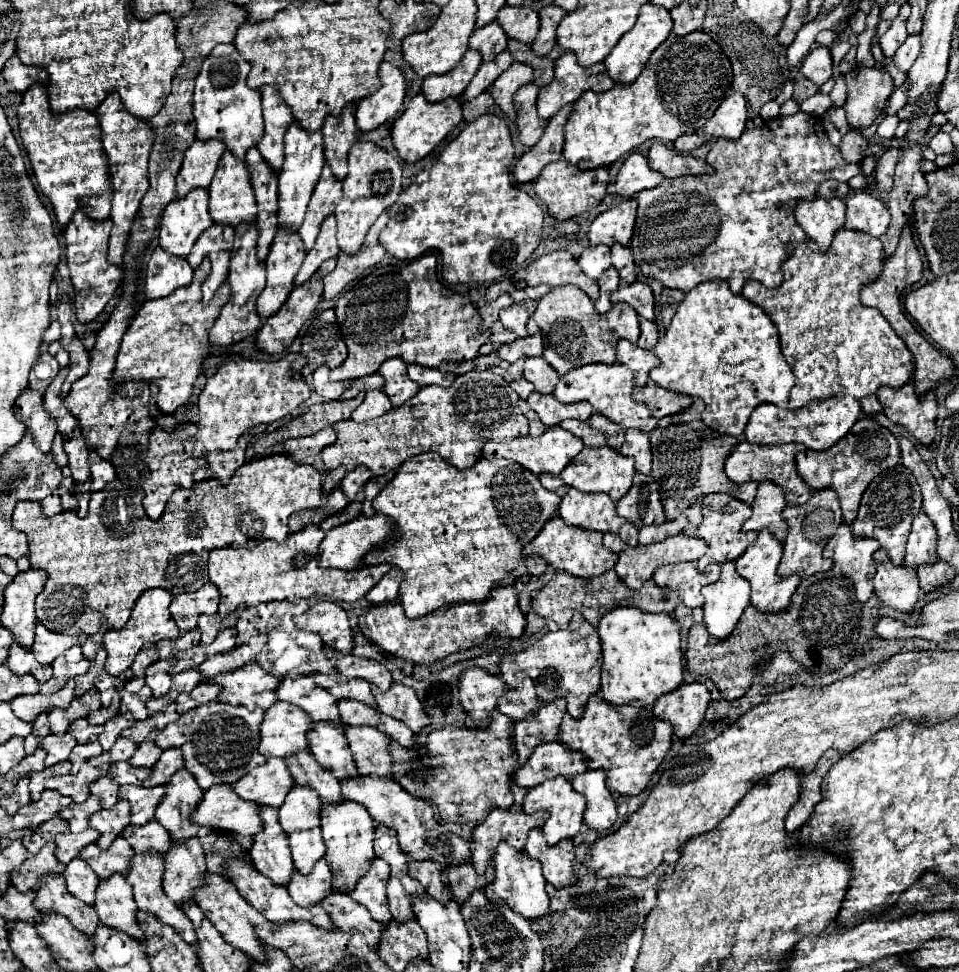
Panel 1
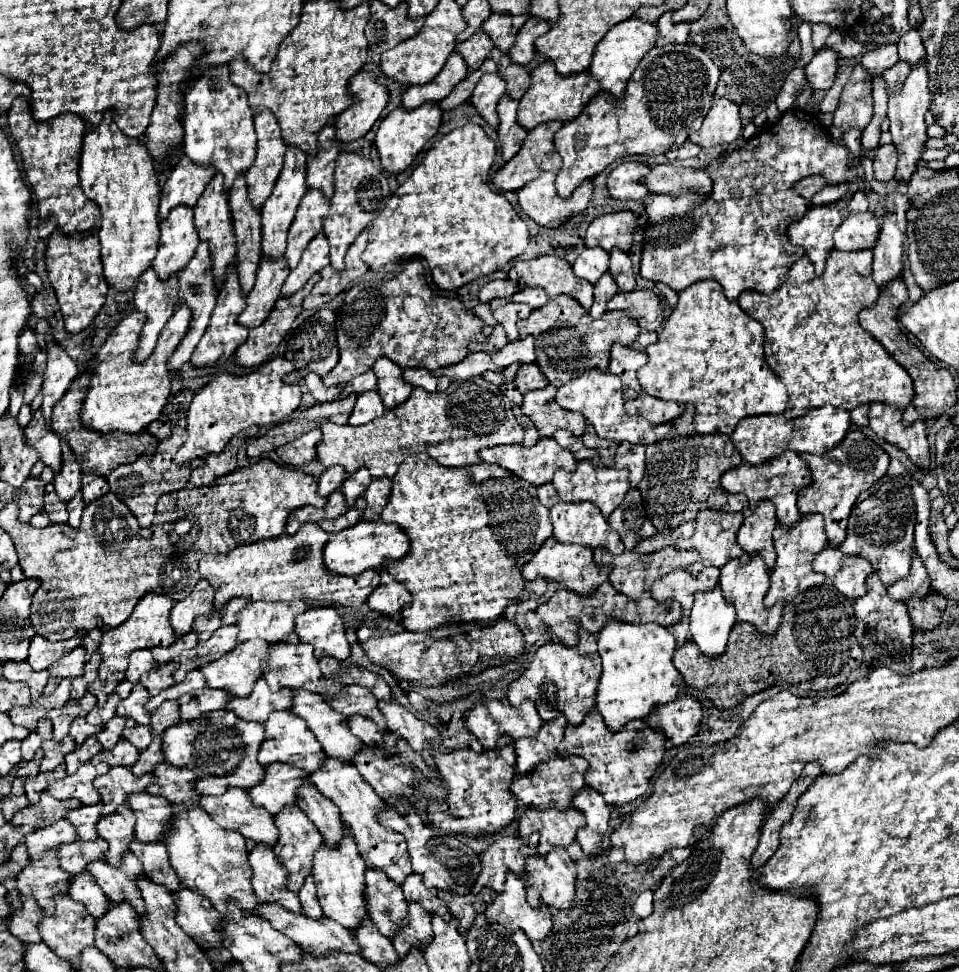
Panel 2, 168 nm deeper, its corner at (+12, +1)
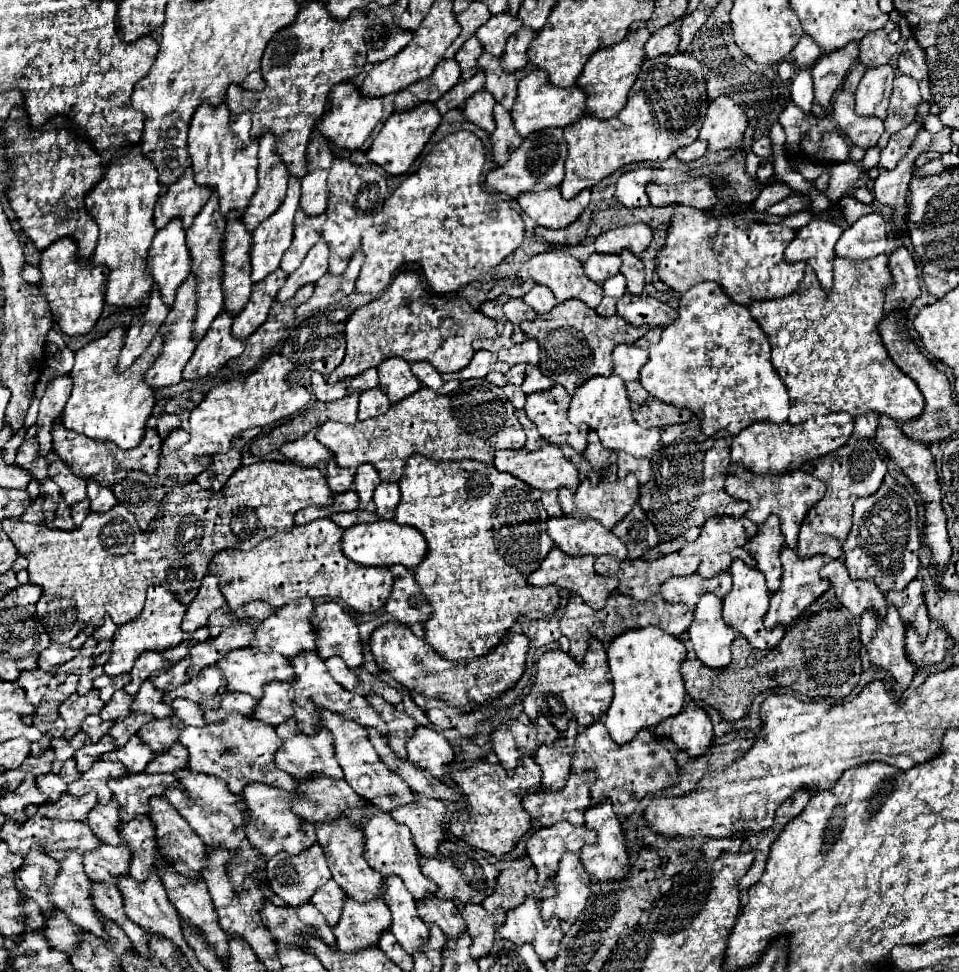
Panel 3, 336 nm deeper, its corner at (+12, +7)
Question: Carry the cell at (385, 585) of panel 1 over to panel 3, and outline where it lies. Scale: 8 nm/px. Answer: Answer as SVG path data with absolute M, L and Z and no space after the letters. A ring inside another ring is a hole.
M393 565L391 571L395 575L395 585L389 601L385 603L385 611L401 625L425 623L433 615L433 607L415 583L413 571L403 565Z

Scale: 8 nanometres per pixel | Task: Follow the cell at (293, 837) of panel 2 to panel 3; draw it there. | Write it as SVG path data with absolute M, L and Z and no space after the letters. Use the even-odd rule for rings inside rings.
M317 843L317 847L311 847L309 851L303 851L301 855L275 855L267 861L269 871L269 883L275 895L279 895L289 907L301 907L311 901L317 887L327 883L331 879L331 871L327 867L327 859L323 853L323 847Z

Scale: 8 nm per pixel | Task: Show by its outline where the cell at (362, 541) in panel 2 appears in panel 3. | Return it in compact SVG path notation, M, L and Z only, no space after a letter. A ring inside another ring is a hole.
M377 521L377 523L353 525L353 527L345 529L341 545L343 545L345 555L361 565L391 567L391 565L399 563L399 565L405 565L409 569L415 569L425 559L425 553L427 553L425 537L417 529L413 529L409 525L399 525L395 521Z

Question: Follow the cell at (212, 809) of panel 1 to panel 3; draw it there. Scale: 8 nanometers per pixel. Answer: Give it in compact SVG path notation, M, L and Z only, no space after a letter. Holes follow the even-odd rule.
M251 783L249 787L245 787L245 793L241 797L251 813L251 821L245 827L247 837L253 843L253 847L257 847L265 857L273 857L281 851L287 851L289 855L299 855L301 851L317 843L315 823L305 821L297 813L293 813L291 809L293 795L289 795L287 791L281 791L277 787L265 787L261 783Z

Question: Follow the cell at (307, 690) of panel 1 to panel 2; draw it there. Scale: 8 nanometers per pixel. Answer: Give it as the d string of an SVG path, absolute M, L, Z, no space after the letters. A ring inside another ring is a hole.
M295 689L291 711L307 721L309 729L329 757L341 757L343 761L351 761L353 753L361 749L361 739L349 733L349 727L345 725L347 717L333 711L319 693Z

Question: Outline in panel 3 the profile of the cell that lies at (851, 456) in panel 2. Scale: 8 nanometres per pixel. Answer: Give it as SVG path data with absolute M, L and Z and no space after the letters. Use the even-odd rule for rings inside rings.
M851 437L847 445L843 445L837 451L837 457L833 461L823 463L823 467L827 469L821 469L819 461L813 461L809 465L809 471L819 475L827 483L827 491L825 497L813 507L813 511L805 517L805 523L801 525L797 547L797 555L801 559L809 559L815 555L825 555L829 559L845 559L843 543L853 525L853 503L859 497L871 497L881 487L883 477L887 473L887 467L875 451L873 443L857 437Z

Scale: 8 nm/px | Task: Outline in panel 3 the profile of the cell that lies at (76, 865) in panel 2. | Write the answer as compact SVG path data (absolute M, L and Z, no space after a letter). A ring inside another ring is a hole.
M101 845L97 851L89 851L83 855L85 873L93 881L117 885L117 879L129 873L131 855L133 853L127 845L121 845L121 847Z

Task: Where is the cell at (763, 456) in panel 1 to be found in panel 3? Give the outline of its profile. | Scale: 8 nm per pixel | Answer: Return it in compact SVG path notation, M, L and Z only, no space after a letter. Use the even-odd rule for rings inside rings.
M797 469L797 471L789 473L789 475L763 475L763 477L755 475L749 483L743 483L739 477L731 475L725 481L725 491L733 499L749 501L751 507L747 509L745 517L751 519L757 525L765 523L769 515L777 515L781 519L781 531L785 535L787 547L797 549L797 535L799 535L799 529L801 529L801 523L803 523L805 515L809 513L809 509L823 499L825 483L815 479L811 473L805 473L805 471Z

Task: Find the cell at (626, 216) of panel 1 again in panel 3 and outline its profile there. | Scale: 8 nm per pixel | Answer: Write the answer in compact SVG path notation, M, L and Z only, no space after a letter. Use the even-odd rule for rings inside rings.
M635 223L627 227L617 227L611 229L595 239L595 249L597 253L621 253L623 249L631 251L633 255L641 255L649 243L653 241L653 231L645 223Z

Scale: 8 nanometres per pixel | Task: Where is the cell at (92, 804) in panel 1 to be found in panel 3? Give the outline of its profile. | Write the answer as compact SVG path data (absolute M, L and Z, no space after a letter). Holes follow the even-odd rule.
M113 799L107 805L97 805L91 813L89 813L89 827L95 831L95 835L101 839L101 843L107 845L123 845L125 839L119 835L119 803L117 799Z

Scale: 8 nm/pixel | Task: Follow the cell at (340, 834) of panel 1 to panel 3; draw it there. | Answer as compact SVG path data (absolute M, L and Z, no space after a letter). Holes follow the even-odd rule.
M347 897L341 913L341 921L333 929L337 937L337 949L343 953L357 953L379 943L381 933L391 927L391 911L385 901L375 899L369 903L357 903Z

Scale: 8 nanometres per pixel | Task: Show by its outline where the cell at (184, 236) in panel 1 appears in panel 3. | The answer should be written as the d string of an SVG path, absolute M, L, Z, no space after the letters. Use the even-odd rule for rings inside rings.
M173 219L165 229L157 231L147 257L147 273L157 283L155 287L161 293L163 303L171 307L177 287L191 273L191 259L181 221Z

